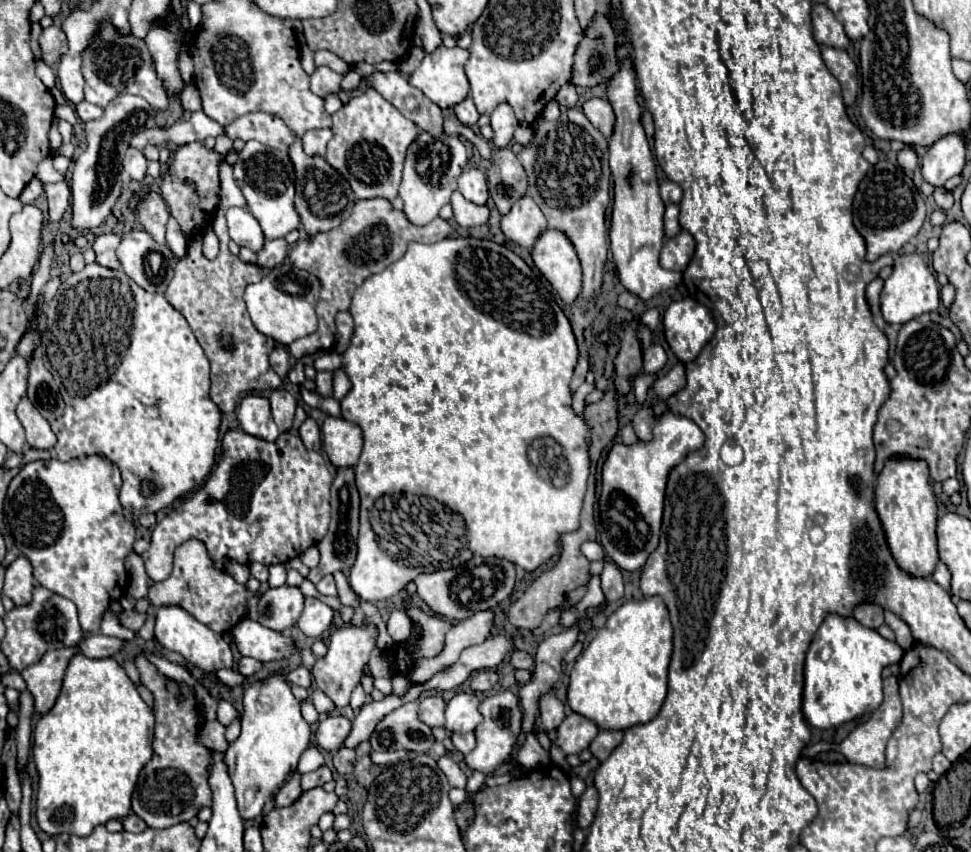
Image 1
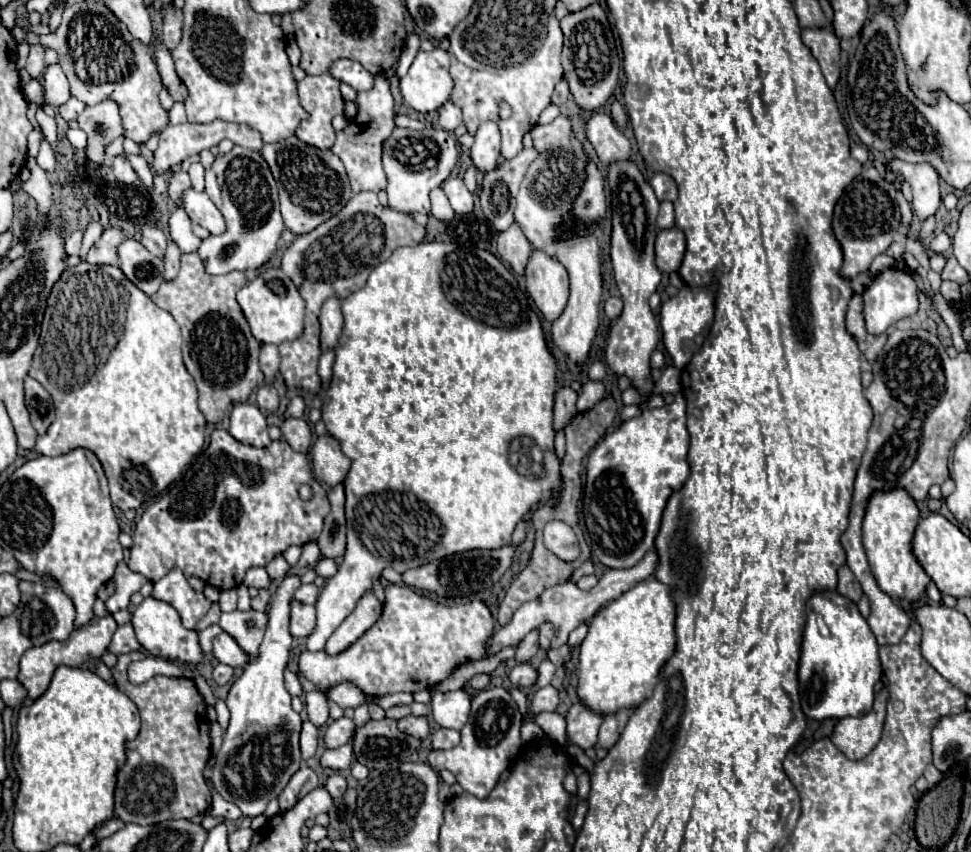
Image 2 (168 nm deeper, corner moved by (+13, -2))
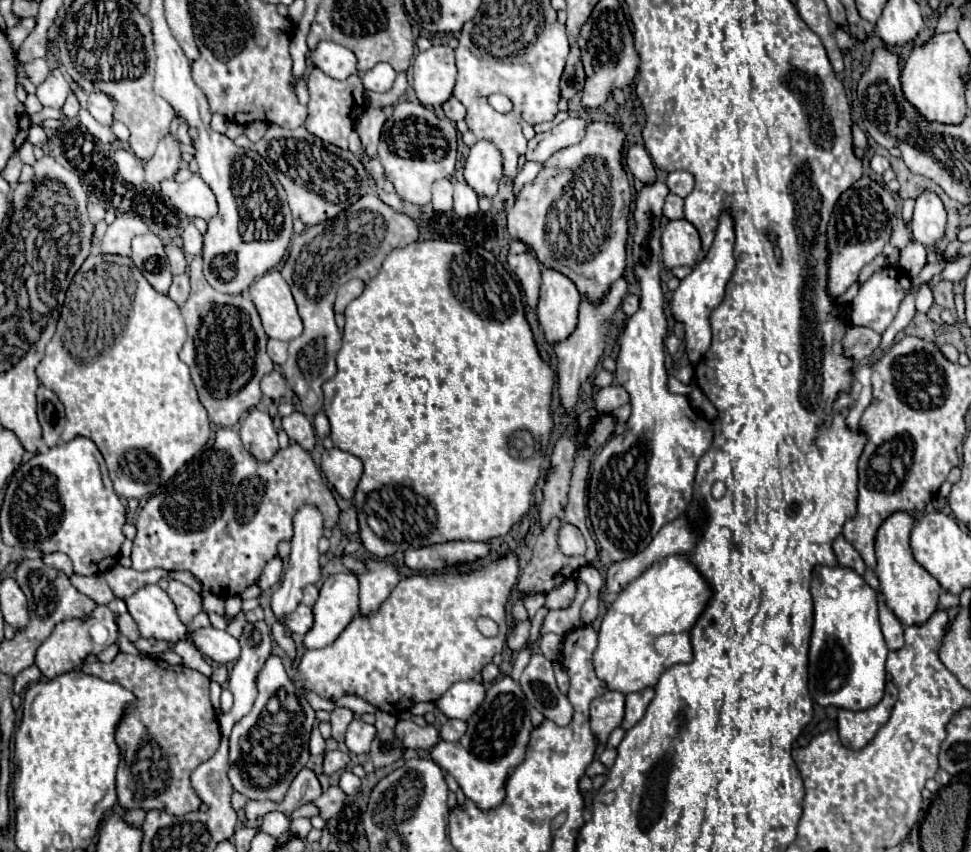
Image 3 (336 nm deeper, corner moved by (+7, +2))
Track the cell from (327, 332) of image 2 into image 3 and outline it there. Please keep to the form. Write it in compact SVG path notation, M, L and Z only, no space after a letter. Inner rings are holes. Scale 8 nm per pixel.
M350 279L348 283L344 283L344 285L338 289L338 293L336 293L334 311L336 311L336 313L344 313L346 305L348 305L352 299L356 299L356 297L362 293L362 289L364 289L364 283L362 283L360 279Z

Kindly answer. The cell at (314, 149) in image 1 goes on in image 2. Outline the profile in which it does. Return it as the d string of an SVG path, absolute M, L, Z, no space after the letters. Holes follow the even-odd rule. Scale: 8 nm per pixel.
M306 75L298 83L300 103L310 115L296 129L296 137L318 149L330 149L334 145L336 133L332 129L332 119L344 113L344 99L340 95L340 83L324 75Z

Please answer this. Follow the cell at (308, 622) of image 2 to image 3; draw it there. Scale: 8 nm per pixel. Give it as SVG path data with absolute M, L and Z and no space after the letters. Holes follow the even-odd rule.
M298 605L298 609L294 611L294 615L290 617L288 627L290 627L292 633L306 635L310 631L310 627L312 627L312 607Z

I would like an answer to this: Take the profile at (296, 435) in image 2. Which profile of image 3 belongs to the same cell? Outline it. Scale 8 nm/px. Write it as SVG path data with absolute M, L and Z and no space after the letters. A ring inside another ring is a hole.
M294 411L292 415L282 417L282 429L288 433L290 441L300 443L306 451L312 451L312 449L314 449L316 433L314 433L312 423L310 423L302 413Z

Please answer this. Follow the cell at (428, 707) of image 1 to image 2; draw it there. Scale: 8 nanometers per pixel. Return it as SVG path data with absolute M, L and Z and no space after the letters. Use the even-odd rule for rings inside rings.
M404 717L404 719L398 721L398 729L416 737L416 739L420 739L420 741L424 741L430 735L428 733L430 727L428 727L426 717Z

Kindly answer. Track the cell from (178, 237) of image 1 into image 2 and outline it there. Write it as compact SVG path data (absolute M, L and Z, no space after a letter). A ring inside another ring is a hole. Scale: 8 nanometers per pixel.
M168 243L168 249L166 249L166 259L164 259L164 267L166 267L166 273L164 273L164 279L166 281L174 281L176 275L178 275L178 269L180 269L180 249L176 243Z

